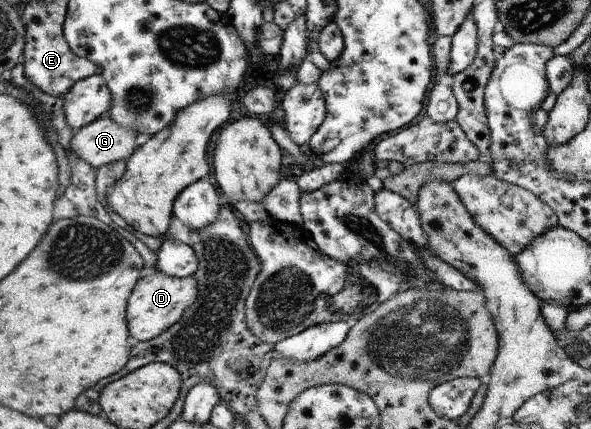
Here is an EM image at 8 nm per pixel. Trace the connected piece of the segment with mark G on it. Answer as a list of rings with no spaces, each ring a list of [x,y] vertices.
[[[107,115],[74,132],[72,155],[98,169],[116,161],[127,161],[136,149],[136,131],[120,127]]]

